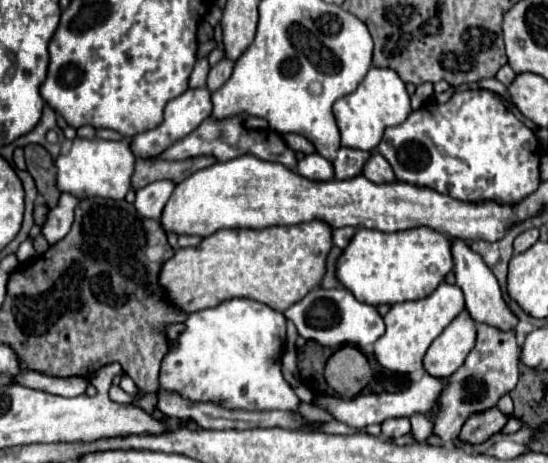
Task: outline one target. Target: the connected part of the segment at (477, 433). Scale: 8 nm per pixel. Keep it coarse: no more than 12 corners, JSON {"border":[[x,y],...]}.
{"border":[[495,406],[475,412],[463,424],[459,438],[471,444],[487,440],[505,426]]}

